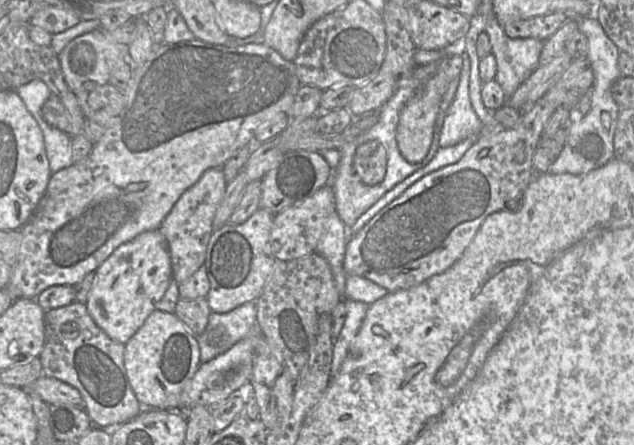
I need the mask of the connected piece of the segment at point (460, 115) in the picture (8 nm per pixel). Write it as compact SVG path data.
M465 52L461 57L463 66L459 85L440 133L439 146L441 148L454 146L468 137L478 137L483 126L472 107L469 97L471 62Z

